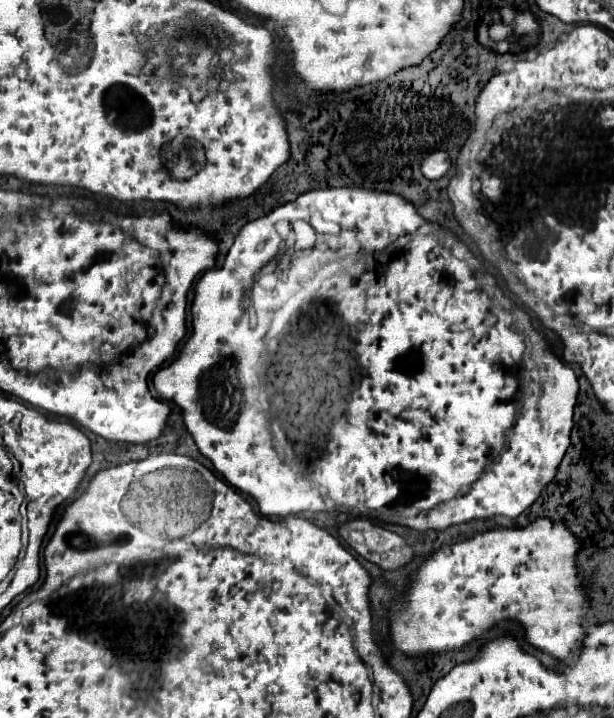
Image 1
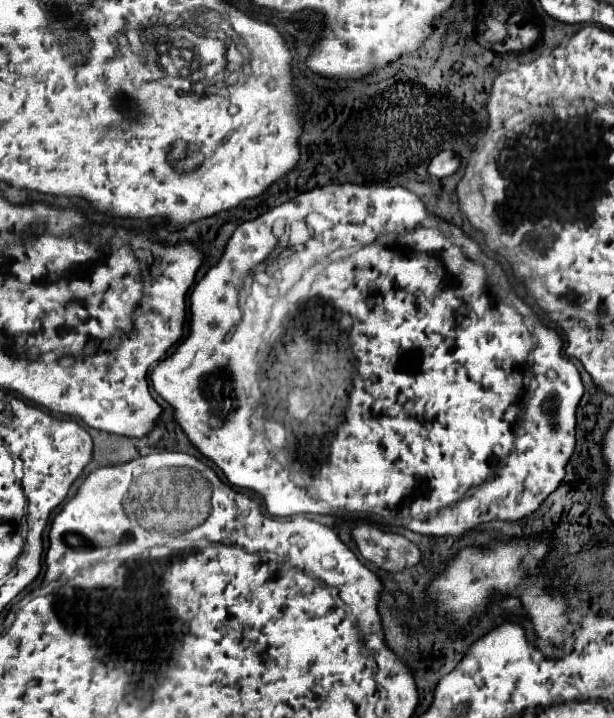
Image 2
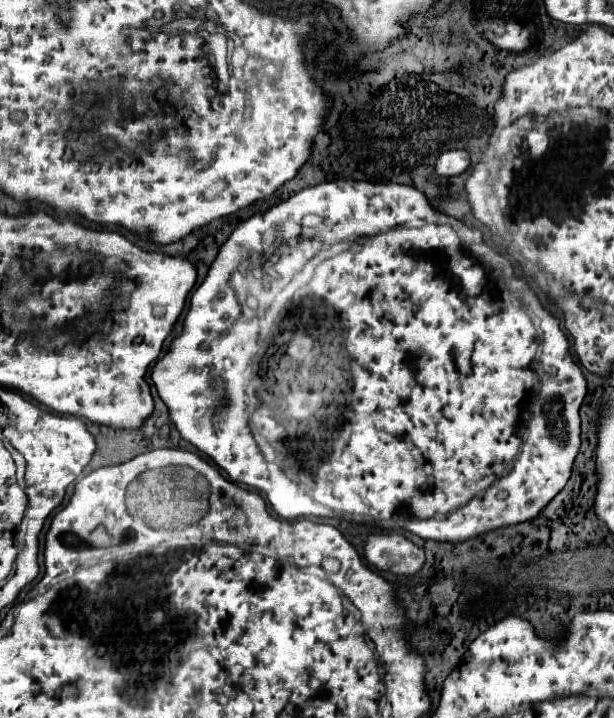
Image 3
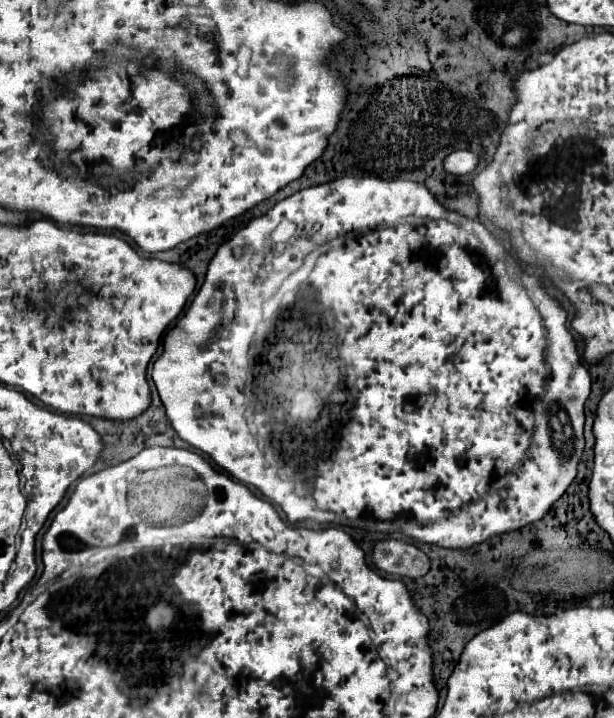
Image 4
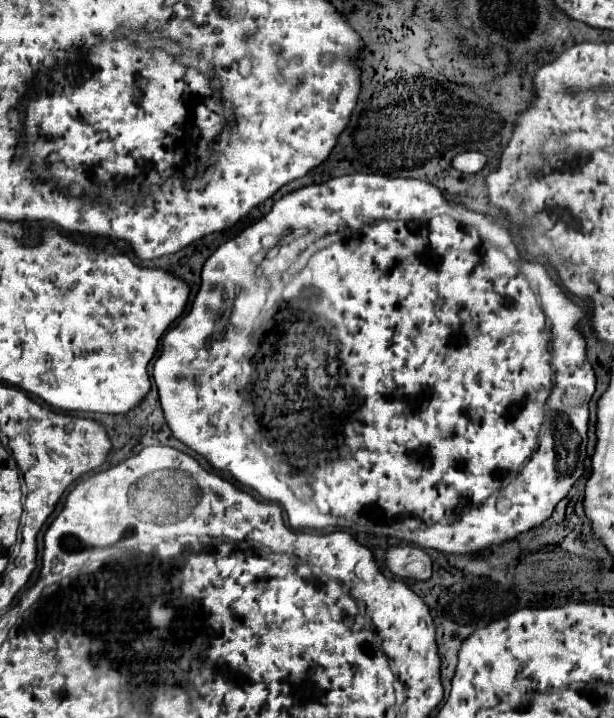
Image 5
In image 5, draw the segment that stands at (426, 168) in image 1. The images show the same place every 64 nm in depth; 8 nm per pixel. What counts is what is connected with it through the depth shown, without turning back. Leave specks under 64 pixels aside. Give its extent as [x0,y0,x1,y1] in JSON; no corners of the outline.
[452,152,488,174]

